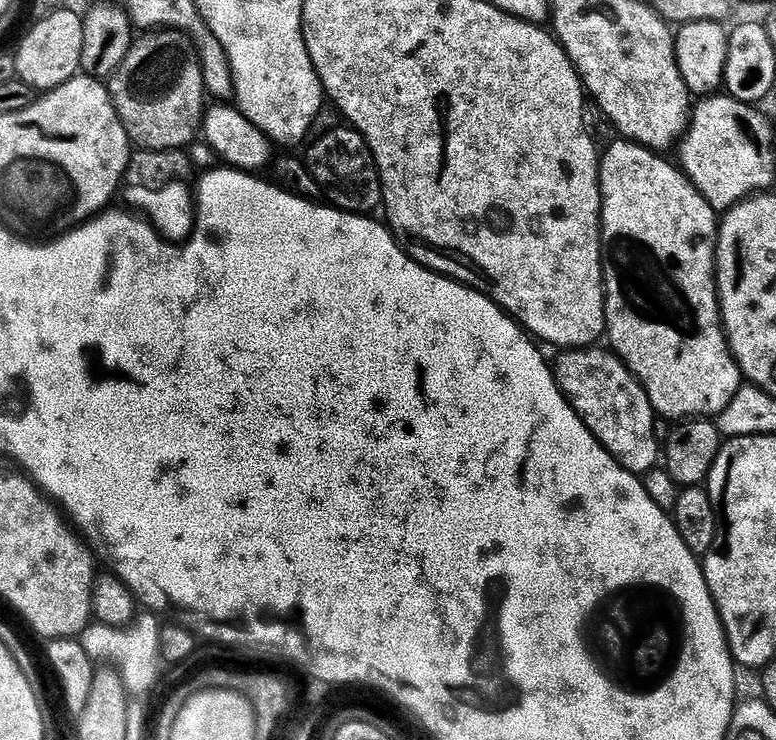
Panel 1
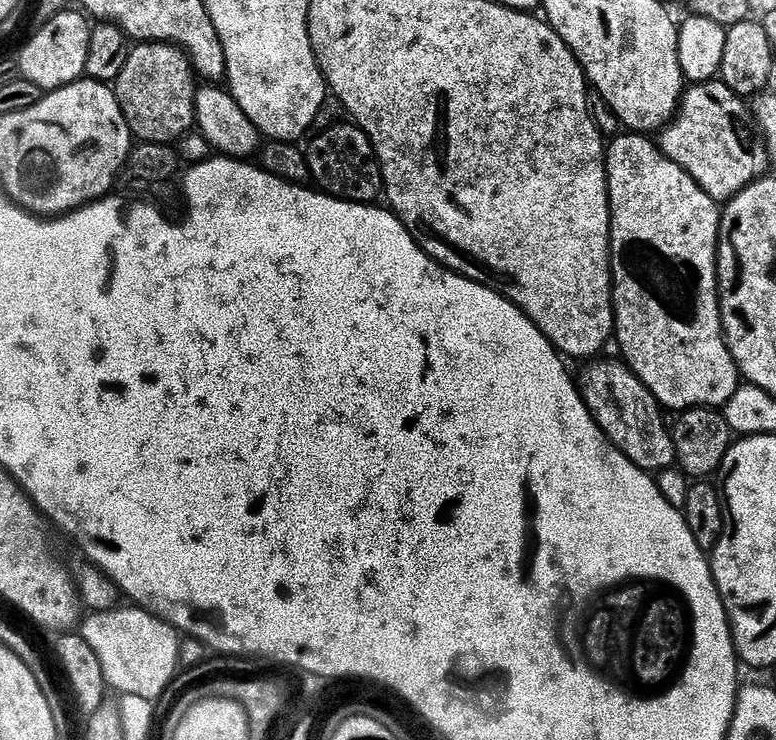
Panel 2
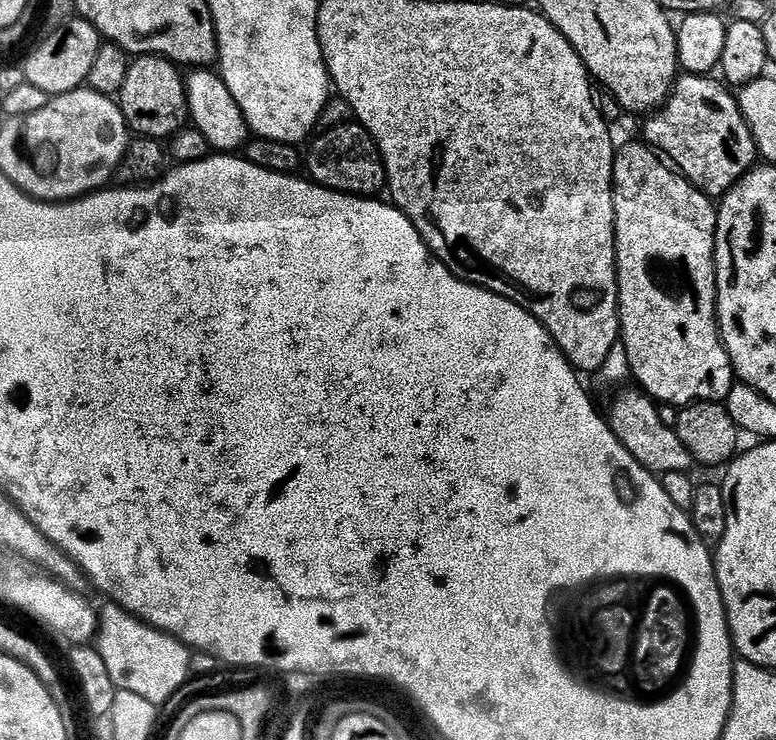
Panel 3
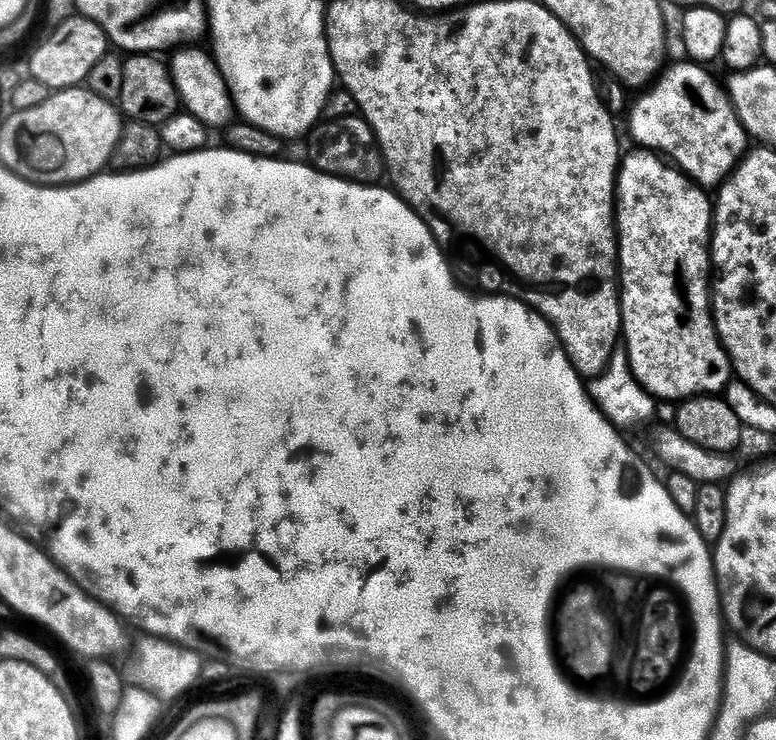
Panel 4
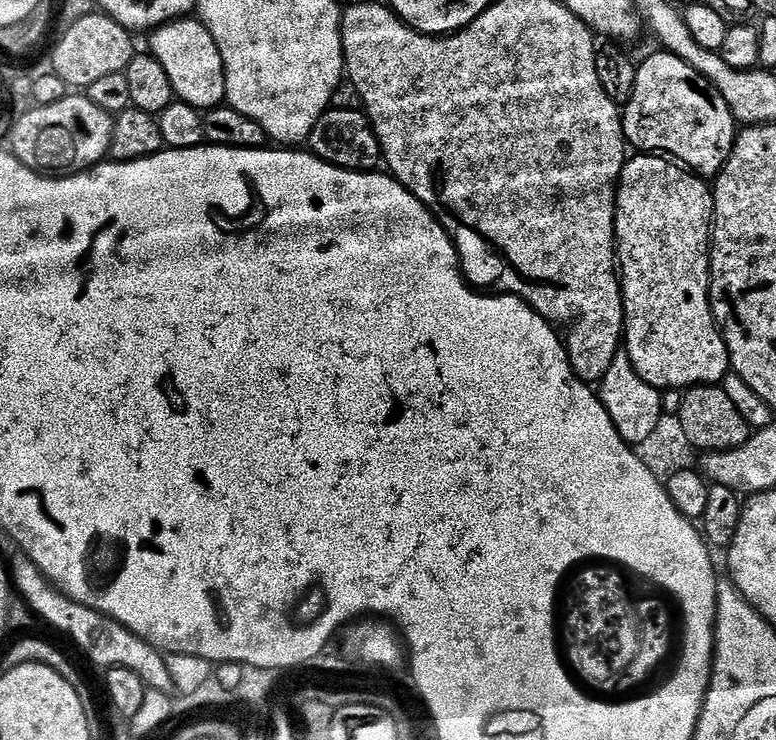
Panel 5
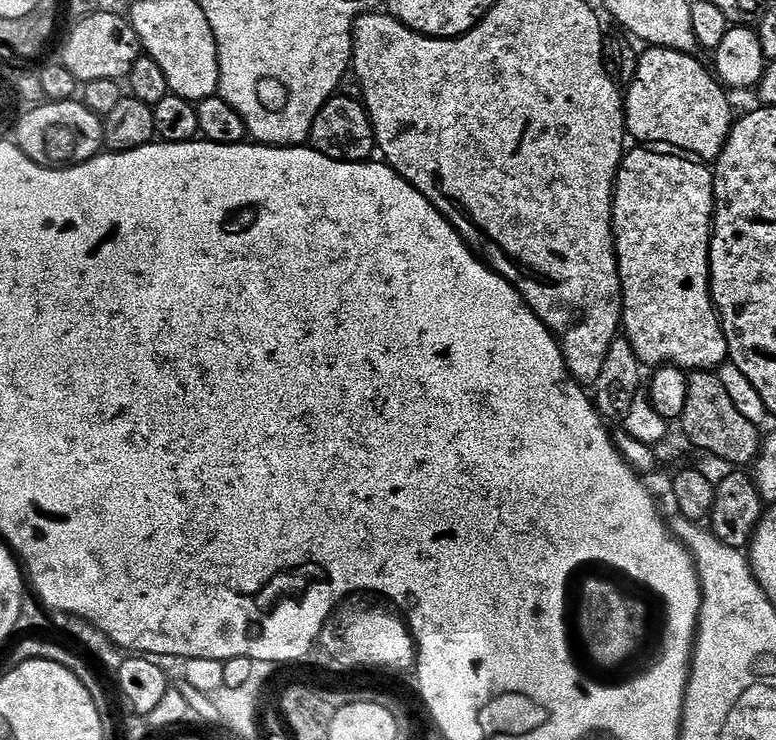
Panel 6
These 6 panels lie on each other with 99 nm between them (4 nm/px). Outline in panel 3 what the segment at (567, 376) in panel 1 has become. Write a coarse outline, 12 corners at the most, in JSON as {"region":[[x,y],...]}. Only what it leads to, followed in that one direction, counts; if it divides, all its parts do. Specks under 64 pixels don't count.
{"region":[[624,392],[612,433],[653,474],[687,473],[692,455],[657,401]]}

